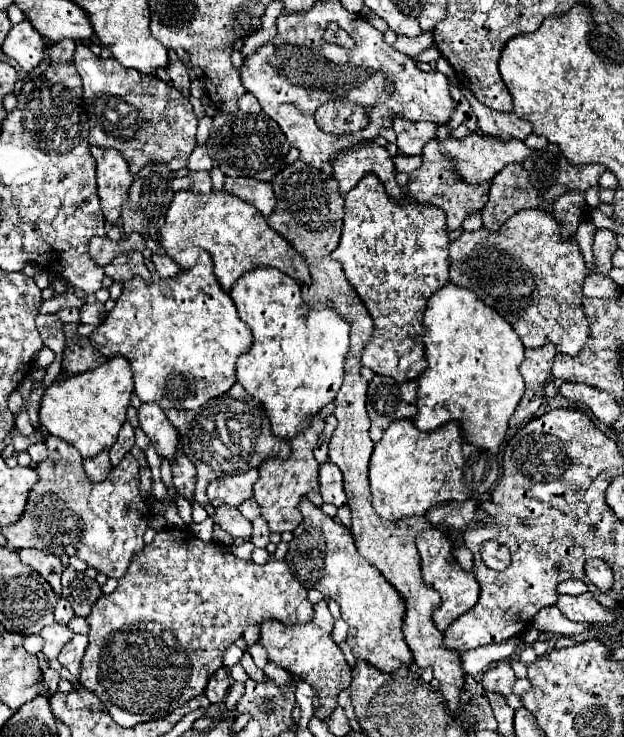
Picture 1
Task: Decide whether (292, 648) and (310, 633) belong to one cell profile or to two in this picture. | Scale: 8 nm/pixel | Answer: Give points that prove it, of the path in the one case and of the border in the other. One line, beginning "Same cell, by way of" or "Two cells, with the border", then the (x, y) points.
Same cell, by way of (301, 644)

